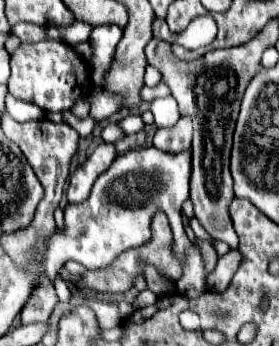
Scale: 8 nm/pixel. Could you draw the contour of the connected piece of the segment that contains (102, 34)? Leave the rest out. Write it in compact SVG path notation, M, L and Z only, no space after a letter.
M106 24L106 26L96 26L90 34L90 44L94 46L94 56L90 60L90 78L100 84L100 74L104 72L104 66L108 66L114 48L118 40L122 38L122 28L116 24Z

